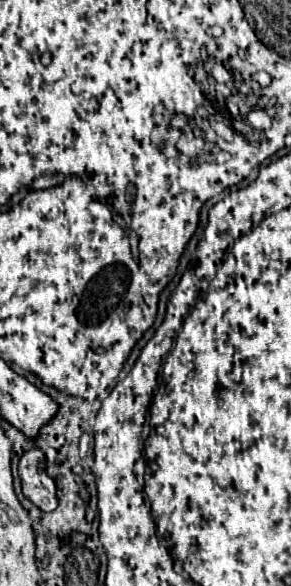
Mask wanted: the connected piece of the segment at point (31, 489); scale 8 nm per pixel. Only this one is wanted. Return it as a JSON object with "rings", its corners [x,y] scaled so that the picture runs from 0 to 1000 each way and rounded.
{"rings":[[[93,783],[65,790],[65,814],[79,828],[79,845],[127,862],[141,872],[182,872],[196,865],[189,824],[155,807],[141,783]]]}

